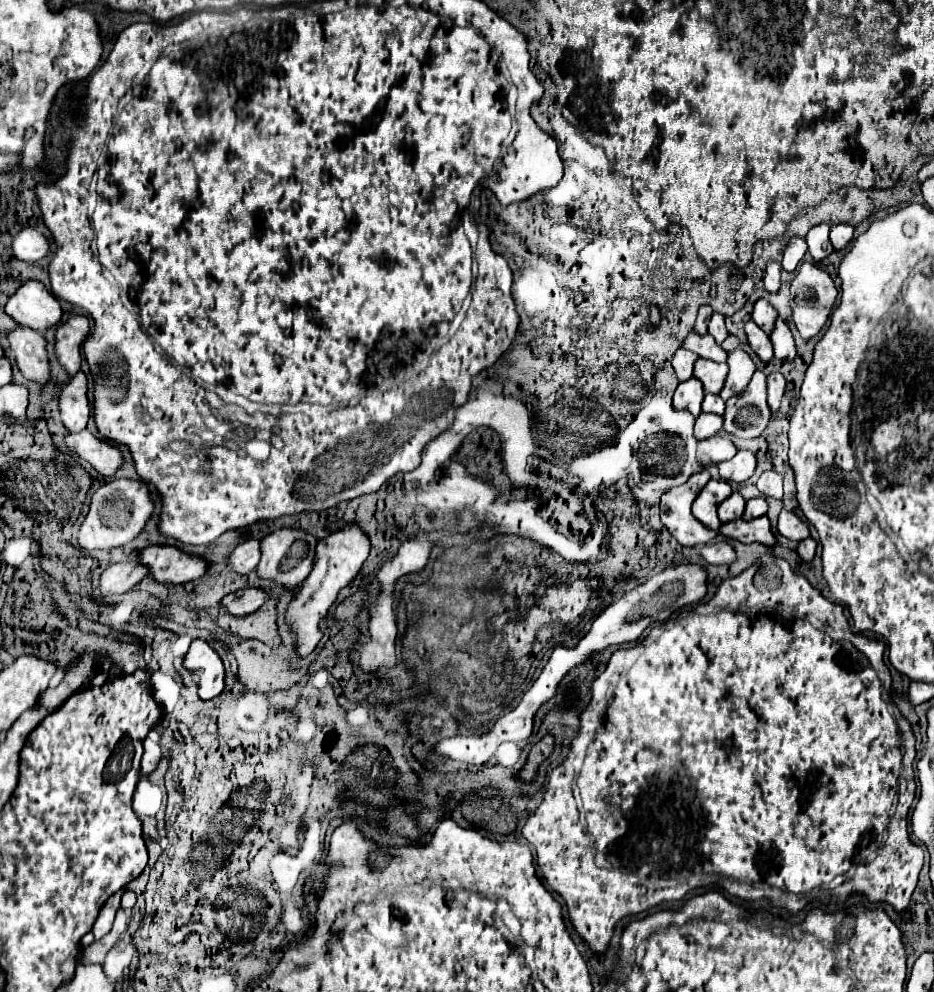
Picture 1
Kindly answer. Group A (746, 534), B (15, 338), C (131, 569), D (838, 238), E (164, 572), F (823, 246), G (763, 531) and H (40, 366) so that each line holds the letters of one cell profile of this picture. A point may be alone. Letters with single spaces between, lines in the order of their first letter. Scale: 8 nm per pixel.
A G
B H
C
D
E
F

